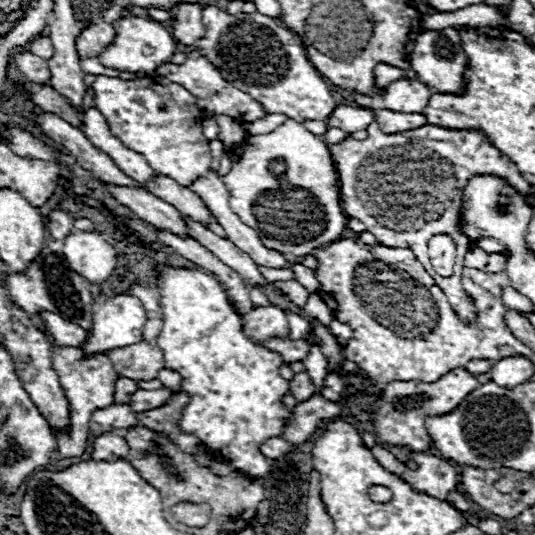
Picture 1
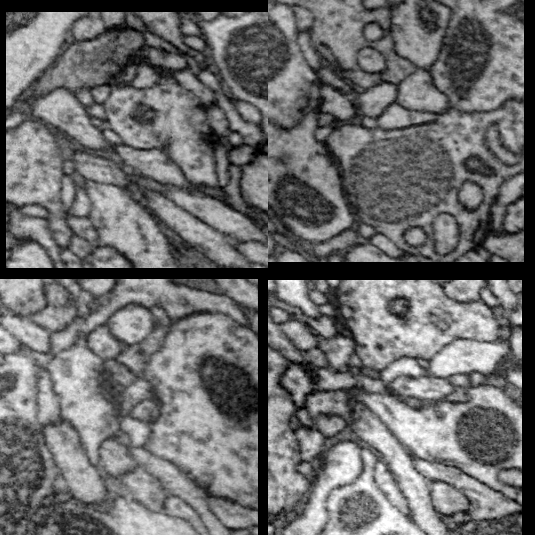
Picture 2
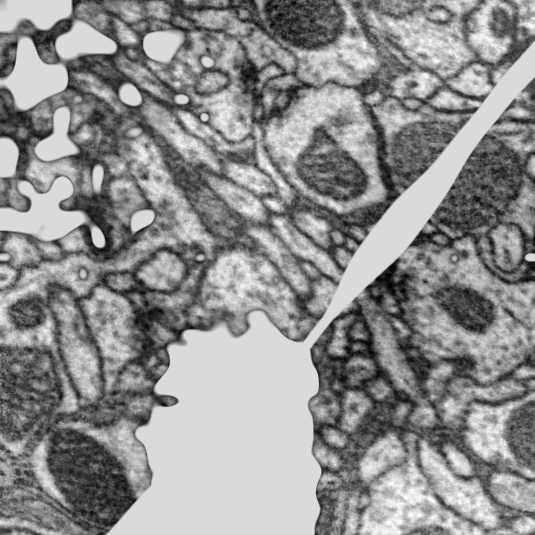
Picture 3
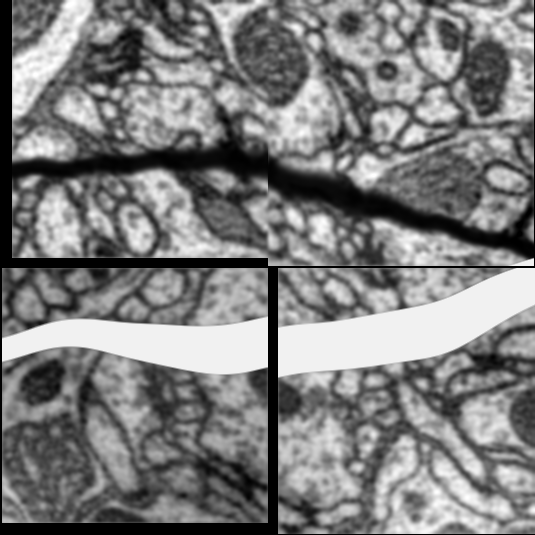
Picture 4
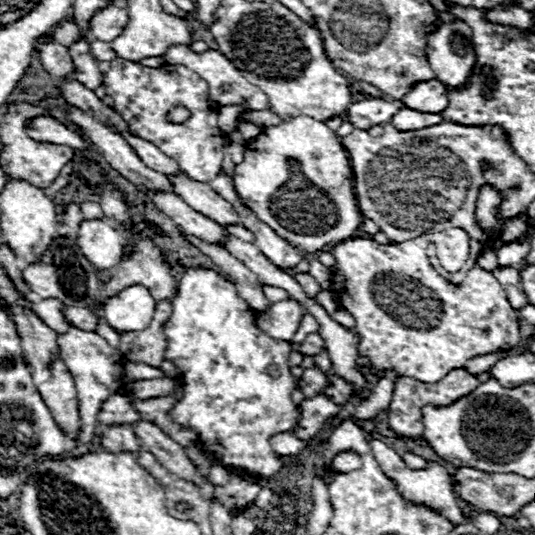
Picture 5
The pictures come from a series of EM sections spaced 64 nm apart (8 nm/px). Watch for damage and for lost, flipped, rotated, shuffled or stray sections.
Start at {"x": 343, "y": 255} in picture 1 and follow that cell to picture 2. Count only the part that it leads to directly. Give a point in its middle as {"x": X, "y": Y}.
{"x": 380, "y": 338}

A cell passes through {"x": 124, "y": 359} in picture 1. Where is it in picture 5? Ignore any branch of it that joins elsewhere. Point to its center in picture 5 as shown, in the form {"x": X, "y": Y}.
{"x": 148, "y": 346}

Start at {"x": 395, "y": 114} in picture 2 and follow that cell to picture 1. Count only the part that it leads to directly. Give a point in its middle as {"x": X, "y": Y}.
{"x": 390, "y": 122}

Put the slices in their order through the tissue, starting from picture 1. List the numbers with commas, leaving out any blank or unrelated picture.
1, 5, 3, 4, 2

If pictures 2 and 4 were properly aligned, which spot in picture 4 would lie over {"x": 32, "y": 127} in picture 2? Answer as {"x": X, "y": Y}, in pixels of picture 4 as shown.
{"x": 51, "y": 129}

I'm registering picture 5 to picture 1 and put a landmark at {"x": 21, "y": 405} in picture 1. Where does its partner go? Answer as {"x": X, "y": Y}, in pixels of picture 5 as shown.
{"x": 22, "y": 388}

